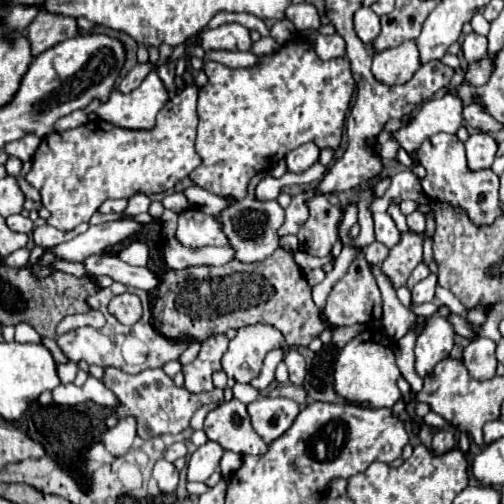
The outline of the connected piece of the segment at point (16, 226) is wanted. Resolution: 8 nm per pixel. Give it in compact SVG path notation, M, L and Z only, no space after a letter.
M9 215L7 217L7 225L13 229L13 231L19 231L19 233L27 233L31 235L33 231L33 221L29 217L23 217L23 215Z

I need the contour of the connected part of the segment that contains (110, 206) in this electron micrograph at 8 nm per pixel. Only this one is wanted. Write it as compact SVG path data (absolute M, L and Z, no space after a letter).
M109 199L97 211L99 213L123 213L127 209L127 199Z

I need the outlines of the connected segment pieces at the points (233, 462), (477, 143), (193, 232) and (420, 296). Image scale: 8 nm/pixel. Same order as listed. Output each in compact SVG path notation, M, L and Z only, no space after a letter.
M225 451L223 459L221 459L221 473L223 479L229 479L233 475L233 471L237 471L241 467L241 455L233 453L233 451Z
M473 133L465 141L465 151L469 171L481 171L485 167L491 167L497 153L497 141L487 133Z
M189 207L183 213L179 213L179 227L177 227L177 239L185 247L223 247L229 245L227 235L221 231L221 223L213 215L203 213L197 207Z
M429 273L427 279L419 281L411 295L413 295L413 301L415 303L425 303L425 301L433 301L435 299L435 287L437 287L437 275L435 273Z

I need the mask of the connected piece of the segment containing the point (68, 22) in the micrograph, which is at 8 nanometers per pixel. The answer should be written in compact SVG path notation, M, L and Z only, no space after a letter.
M39 11L35 21L27 29L33 57L37 57L39 53L47 51L49 47L53 47L65 39L71 39L75 35L77 35L77 23L73 17L53 15L47 11Z

